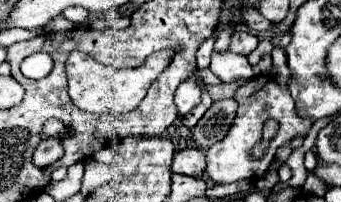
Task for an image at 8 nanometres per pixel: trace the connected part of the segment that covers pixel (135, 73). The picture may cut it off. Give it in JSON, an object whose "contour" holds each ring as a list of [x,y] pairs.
{"contour":[[[164,50],[158,54],[152,54],[144,66],[134,68],[134,70],[118,70],[118,68],[110,68],[104,66],[100,62],[96,62],[94,58],[90,58],[84,52],[70,52],[68,60],[66,60],[66,76],[68,76],[68,94],[72,98],[72,102],[86,112],[96,112],[96,114],[124,114],[134,110],[140,100],[146,96],[150,84],[156,80],[156,76],[162,72],[162,68],[168,66],[170,58],[172,58],[172,50]]]}

